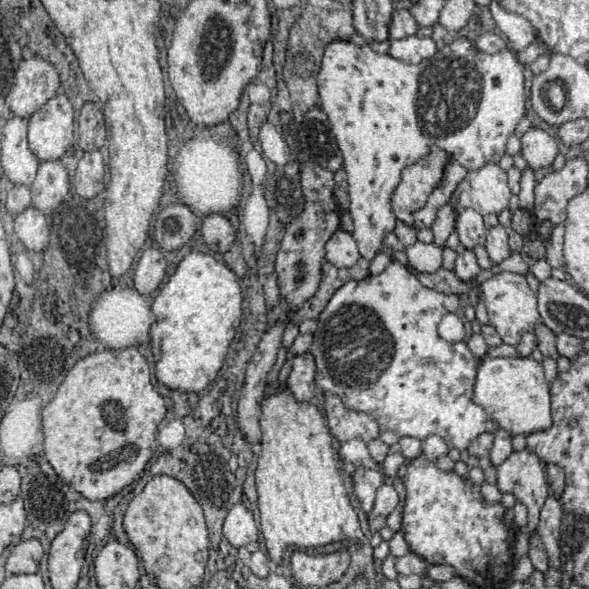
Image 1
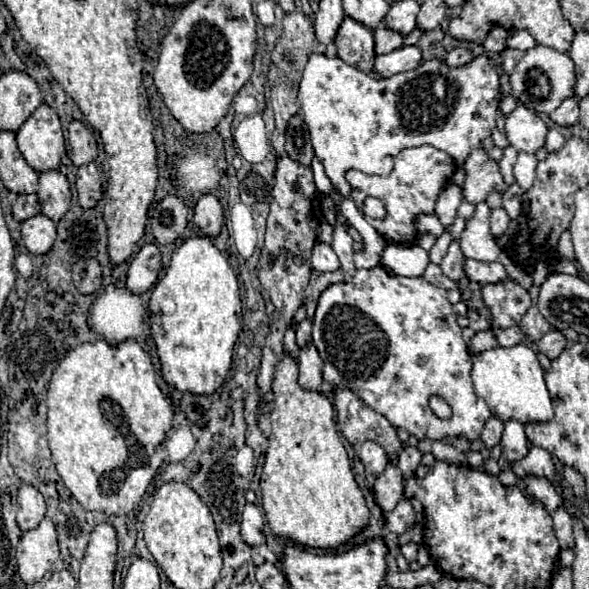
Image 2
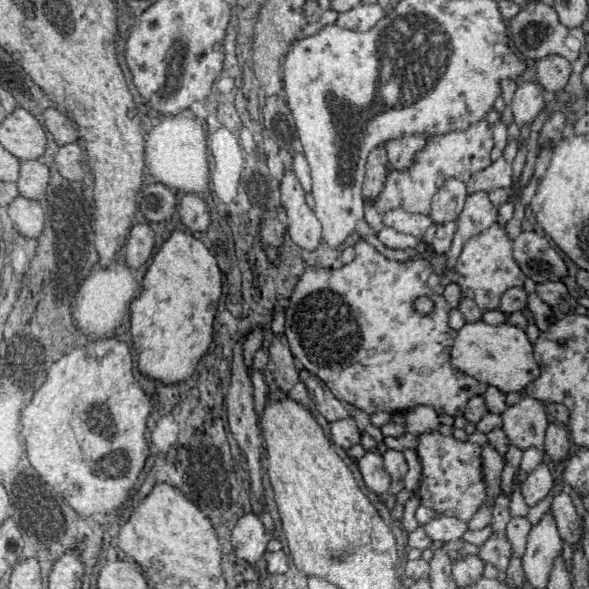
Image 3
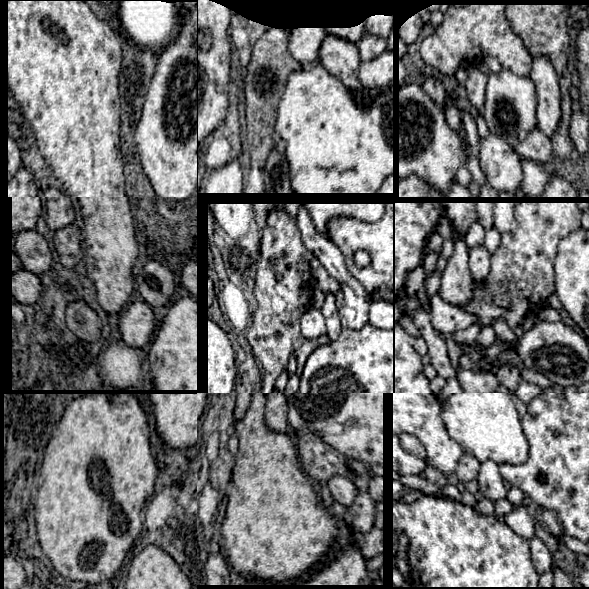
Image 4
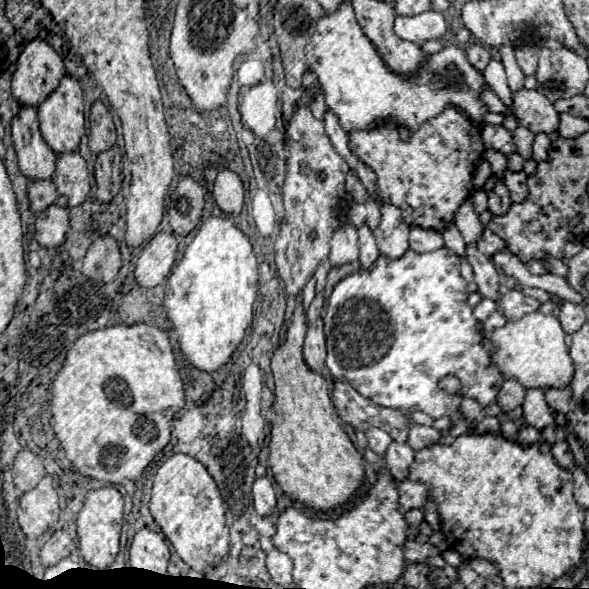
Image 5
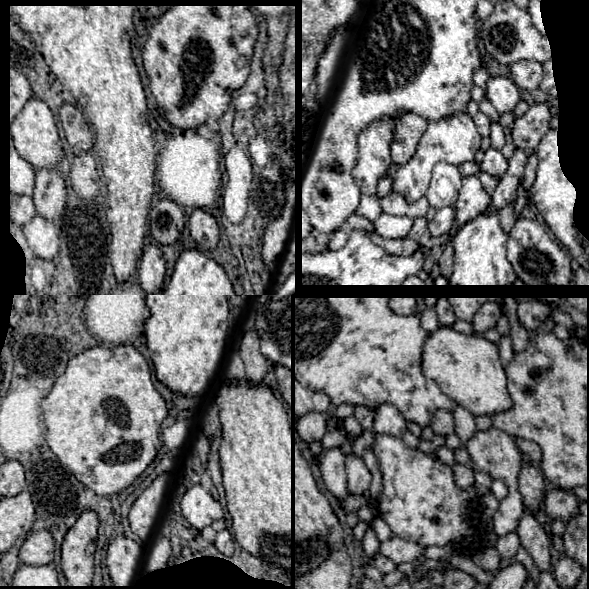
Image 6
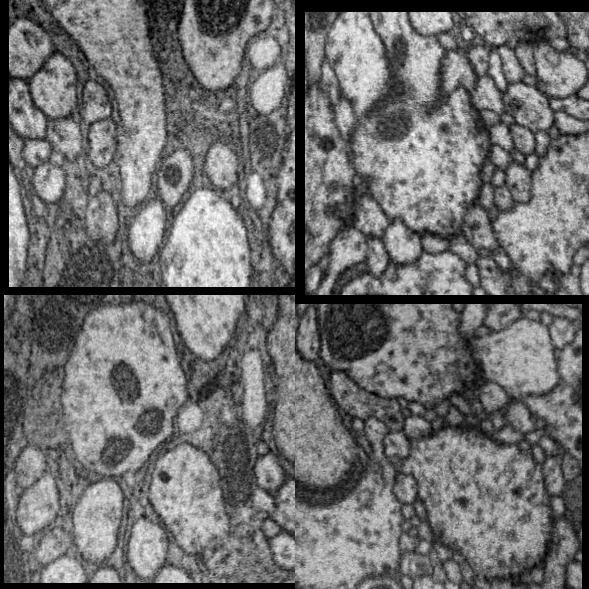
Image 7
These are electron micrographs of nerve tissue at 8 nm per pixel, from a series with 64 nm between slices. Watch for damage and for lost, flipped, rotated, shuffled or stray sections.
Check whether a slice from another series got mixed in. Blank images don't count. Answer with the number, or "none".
none

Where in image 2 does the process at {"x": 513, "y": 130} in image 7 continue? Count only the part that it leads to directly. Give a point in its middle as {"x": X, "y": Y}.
{"x": 510, "y": 154}

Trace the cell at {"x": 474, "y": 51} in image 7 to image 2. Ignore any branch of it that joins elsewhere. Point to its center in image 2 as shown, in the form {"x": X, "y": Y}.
{"x": 459, "y": 57}

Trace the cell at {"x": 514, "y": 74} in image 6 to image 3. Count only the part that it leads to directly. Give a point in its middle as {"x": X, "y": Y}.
{"x": 553, "y": 72}

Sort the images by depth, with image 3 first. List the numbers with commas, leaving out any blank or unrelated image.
3, 6, 1, 2, 4, 5, 7

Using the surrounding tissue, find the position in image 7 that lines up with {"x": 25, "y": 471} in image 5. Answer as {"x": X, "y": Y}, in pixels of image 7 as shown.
{"x": 28, "y": 469}

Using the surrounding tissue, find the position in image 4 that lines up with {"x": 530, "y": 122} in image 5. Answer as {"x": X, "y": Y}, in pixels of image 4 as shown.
{"x": 491, "y": 175}

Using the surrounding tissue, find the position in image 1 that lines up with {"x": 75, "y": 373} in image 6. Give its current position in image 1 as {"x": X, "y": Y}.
{"x": 79, "y": 381}

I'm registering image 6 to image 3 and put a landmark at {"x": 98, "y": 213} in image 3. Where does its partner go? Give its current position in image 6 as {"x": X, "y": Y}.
{"x": 112, "y": 237}

